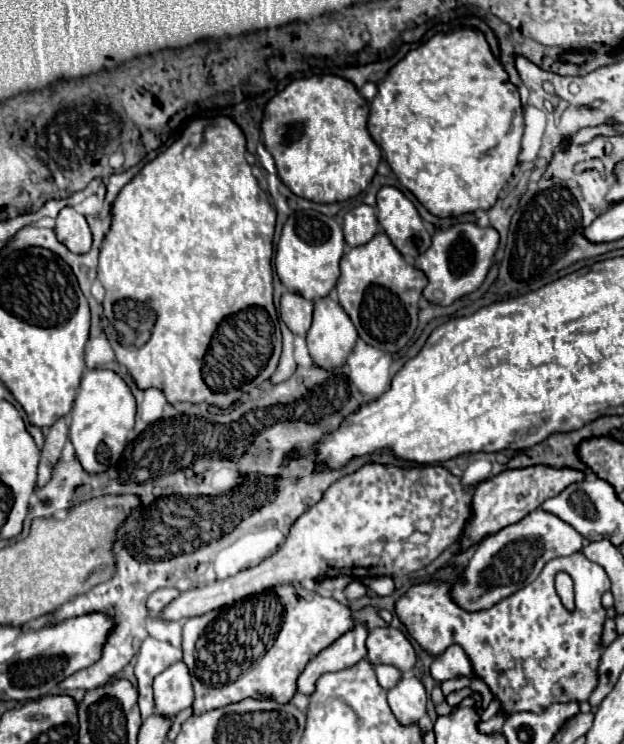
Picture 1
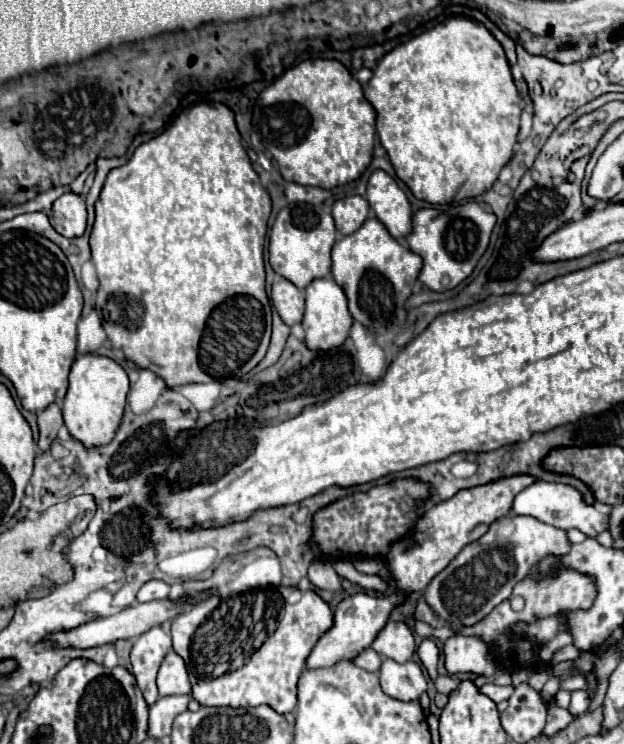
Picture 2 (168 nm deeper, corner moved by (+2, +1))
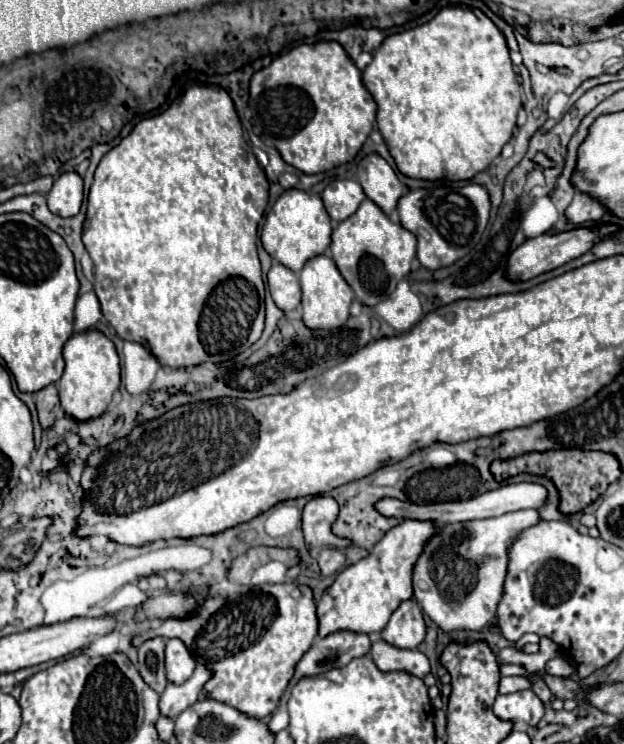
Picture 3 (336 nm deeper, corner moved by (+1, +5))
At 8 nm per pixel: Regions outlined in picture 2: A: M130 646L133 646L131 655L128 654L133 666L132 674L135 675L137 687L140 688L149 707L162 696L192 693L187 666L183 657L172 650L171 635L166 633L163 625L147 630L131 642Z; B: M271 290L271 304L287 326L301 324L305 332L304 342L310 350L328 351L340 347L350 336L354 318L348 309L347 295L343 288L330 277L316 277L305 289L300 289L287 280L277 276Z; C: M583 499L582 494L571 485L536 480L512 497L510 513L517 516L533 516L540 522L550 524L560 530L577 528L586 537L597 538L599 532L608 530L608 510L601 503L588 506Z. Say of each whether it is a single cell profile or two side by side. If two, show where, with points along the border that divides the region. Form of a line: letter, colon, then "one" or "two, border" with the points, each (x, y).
A: two, border (171, 649), (163, 657), (156, 675), (155, 683), (160, 696)
B: two, border (304, 289), (303, 296), (305, 300), (301, 323)
C: one

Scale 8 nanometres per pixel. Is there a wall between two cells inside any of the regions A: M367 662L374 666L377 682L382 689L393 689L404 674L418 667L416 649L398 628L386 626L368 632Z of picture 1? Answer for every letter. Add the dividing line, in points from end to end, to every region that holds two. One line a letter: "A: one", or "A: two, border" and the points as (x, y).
A: two, border (374, 666), (377, 664), (391, 664), (404, 673)

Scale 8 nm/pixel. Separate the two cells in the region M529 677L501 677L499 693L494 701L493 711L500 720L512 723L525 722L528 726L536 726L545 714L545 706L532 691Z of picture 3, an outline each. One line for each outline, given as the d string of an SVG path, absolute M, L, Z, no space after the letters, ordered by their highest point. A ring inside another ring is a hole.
M528 676L501 677L499 681L500 695L515 694L515 692L521 692L521 690L529 690L531 688L532 683Z
M532 689L521 690L515 694L496 696L493 711L500 720L512 723L513 727L518 722L525 722L528 726L536 726L545 714L545 706Z

